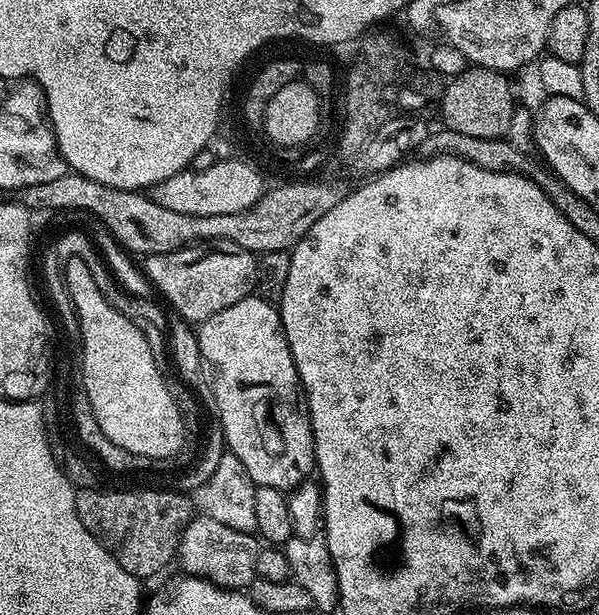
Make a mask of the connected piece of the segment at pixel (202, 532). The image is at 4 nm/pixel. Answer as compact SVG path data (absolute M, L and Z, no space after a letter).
M198 514L186 523L186 529L178 539L176 560L182 563L183 573L204 576L222 588L246 590L257 577L256 558L259 551L259 541L251 533L232 530L232 526L216 522L216 518Z

